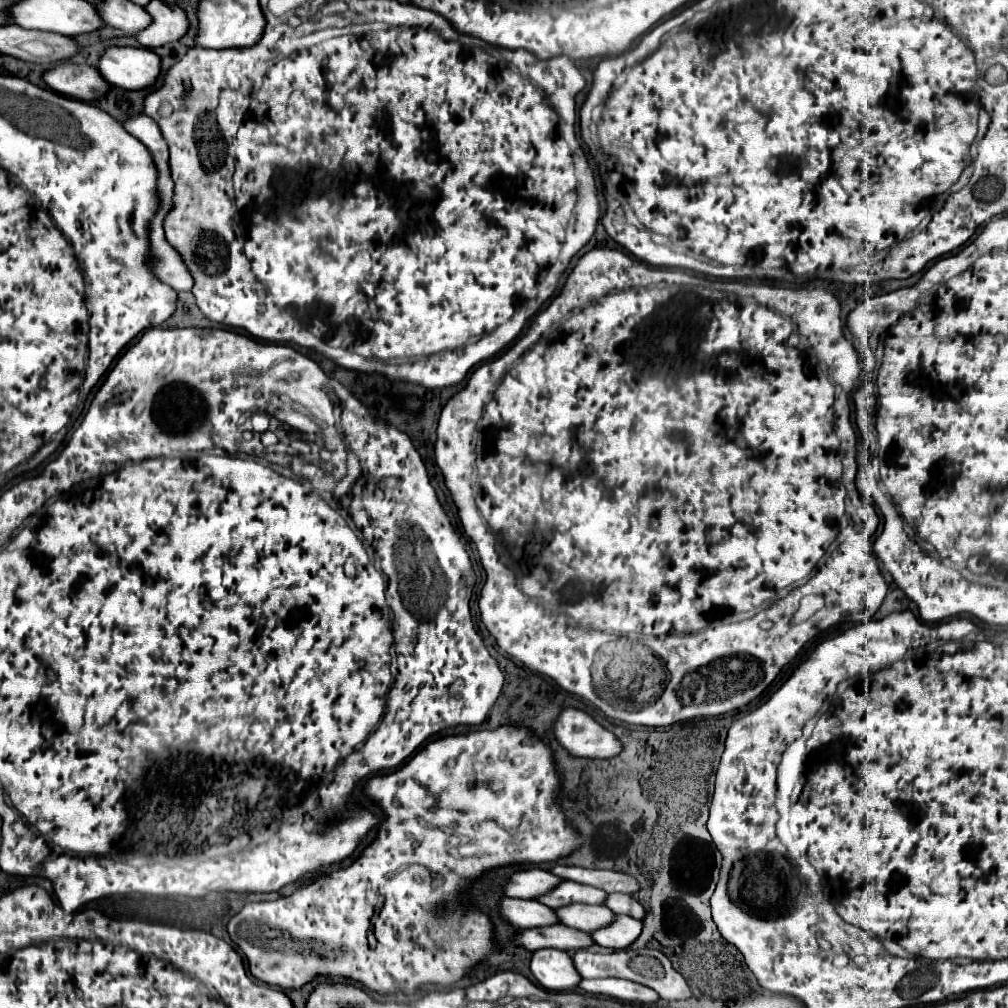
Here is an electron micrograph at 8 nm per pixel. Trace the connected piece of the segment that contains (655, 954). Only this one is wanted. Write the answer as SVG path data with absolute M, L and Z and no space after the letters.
M579 949L573 955L575 967L585 979L597 979L597 977L621 977L629 981L637 981L639 985L655 989L661 999L665 1001L681 1001L691 997L691 989L685 981L685 977L673 969L671 961L655 949L625 949L625 951L613 951L613 953L591 953L587 949Z

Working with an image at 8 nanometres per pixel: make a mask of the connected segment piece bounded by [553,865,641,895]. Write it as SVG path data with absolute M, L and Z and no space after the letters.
M555 865L553 873L561 879L569 879L575 883L585 883L599 887L607 893L637 893L639 881L633 875L619 873L619 871L607 871L607 869L585 869L585 867L569 867L569 865Z

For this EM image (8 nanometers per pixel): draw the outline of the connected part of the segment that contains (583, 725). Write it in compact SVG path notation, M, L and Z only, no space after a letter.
M565 709L555 721L557 741L575 757L609 759L623 751L621 741L579 709Z

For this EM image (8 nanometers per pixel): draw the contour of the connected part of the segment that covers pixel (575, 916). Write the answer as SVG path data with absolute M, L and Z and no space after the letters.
M583 903L561 907L561 909L557 909L557 915L559 915L563 925L575 927L575 929L587 931L587 933L597 931L597 927L607 927L615 919L615 913L609 911L609 907L583 905Z

